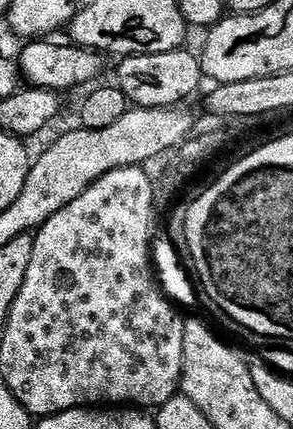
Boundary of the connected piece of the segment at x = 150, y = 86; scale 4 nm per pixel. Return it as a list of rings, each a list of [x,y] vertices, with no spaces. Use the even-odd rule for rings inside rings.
[[[180,48],[168,54],[128,54],[122,59],[123,62],[116,72],[114,81],[121,92],[125,92],[128,103],[139,108],[150,108],[152,106],[166,106],[168,108],[186,103],[186,98],[191,98],[199,90],[199,85],[205,82],[205,75],[200,59],[195,58],[187,51]]]

